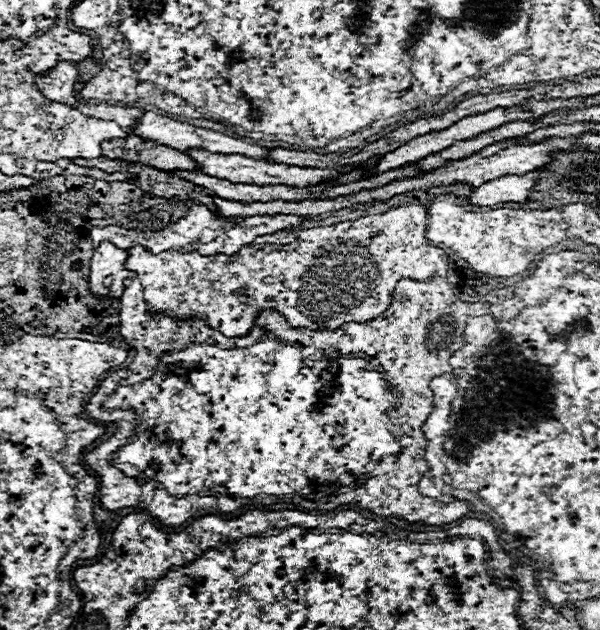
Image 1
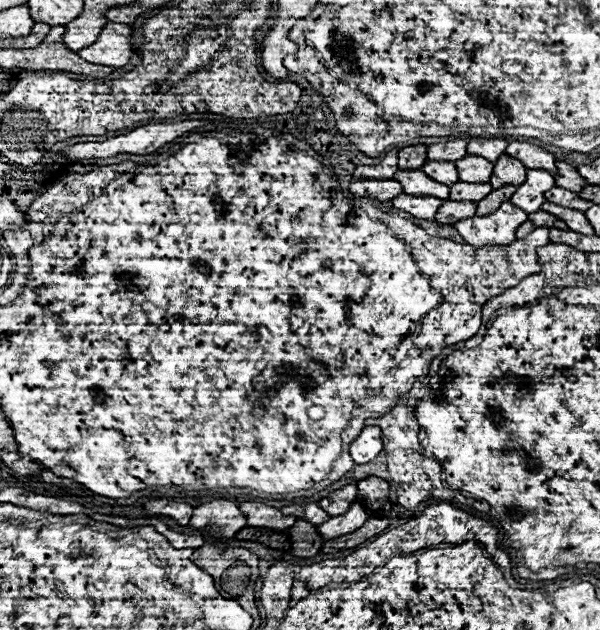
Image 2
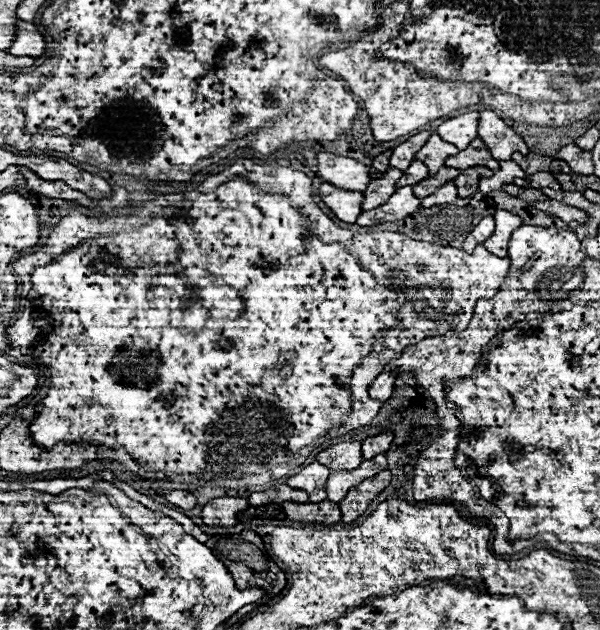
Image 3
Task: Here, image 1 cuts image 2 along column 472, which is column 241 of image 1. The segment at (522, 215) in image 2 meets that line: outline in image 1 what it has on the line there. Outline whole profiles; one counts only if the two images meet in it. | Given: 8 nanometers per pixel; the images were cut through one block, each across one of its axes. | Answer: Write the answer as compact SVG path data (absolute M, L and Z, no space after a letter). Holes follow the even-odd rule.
M190 204L188 214L180 218L178 222L160 228L160 230L128 230L122 226L104 226L104 228L92 228L90 238L94 246L98 246L102 240L110 240L118 248L134 248L134 246L146 246L152 252L164 252L168 248L180 250L180 252L202 252L202 254L234 254L246 244L252 244L256 236L262 236L266 232L278 232L282 228L292 228L302 224L302 216L290 216L290 214L274 214L274 216L246 216L246 218L216 218L204 204Z

